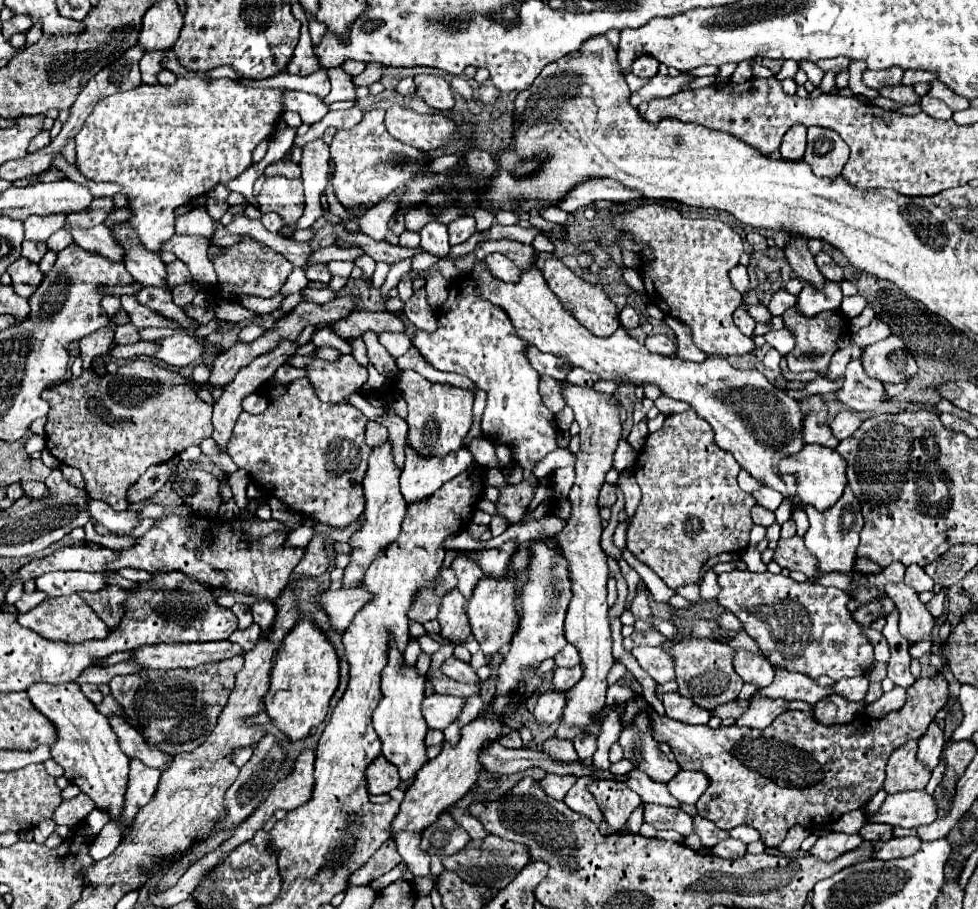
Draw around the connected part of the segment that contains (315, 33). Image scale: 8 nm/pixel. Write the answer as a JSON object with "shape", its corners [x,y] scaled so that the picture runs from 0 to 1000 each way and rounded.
{"shape":[[[314,17],[314,23],[316,23],[316,34],[318,34],[318,43],[320,43],[320,47],[324,50],[324,45],[332,39],[332,28],[328,28],[328,23],[322,23],[322,19],[318,19],[318,17]]]}

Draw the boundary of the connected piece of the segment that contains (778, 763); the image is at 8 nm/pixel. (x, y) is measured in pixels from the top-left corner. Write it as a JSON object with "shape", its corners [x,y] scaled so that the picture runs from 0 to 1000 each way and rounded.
{"shape":[[[964,743],[960,745],[948,745],[938,747],[927,758],[927,773],[923,780],[913,782],[901,791],[893,791],[889,787],[880,787],[872,795],[866,798],[839,798],[831,784],[823,782],[807,782],[799,784],[790,798],[782,802],[766,802],[766,800],[733,800],[727,802],[725,798],[702,798],[696,793],[688,793],[680,787],[672,787],[668,780],[664,780],[662,771],[655,767],[649,767],[647,771],[641,771],[635,798],[643,800],[647,798],[647,791],[653,782],[660,782],[666,791],[668,813],[682,817],[696,842],[696,846],[707,848],[719,848],[725,853],[725,868],[717,875],[717,881],[713,883],[713,892],[717,899],[729,903],[735,912],[747,914],[756,908],[766,908],[778,916],[778,925],[786,932],[797,930],[805,914],[813,908],[831,912],[842,908],[854,905],[862,894],[880,890],[891,877],[903,868],[905,859],[905,842],[909,835],[909,828],[917,824],[917,820],[923,820],[929,813],[940,813],[950,795],[956,791],[958,782],[968,776],[970,769],[970,754]]]}

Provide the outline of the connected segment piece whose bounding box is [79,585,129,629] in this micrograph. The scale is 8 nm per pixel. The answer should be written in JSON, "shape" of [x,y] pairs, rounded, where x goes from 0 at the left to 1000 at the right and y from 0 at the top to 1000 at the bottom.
{"shape":[[[113,644],[111,648],[105,648],[103,652],[81,652],[83,659],[87,659],[89,666],[103,679],[103,683],[111,692],[120,692],[122,683],[128,677],[128,661],[132,657],[132,650]]]}

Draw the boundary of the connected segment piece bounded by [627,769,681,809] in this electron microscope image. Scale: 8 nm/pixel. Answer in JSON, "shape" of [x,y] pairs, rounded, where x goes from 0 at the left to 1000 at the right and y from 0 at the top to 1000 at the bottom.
{"shape":[[[653,846],[643,850],[643,859],[641,859],[643,868],[647,868],[657,883],[670,883],[670,886],[682,886],[682,888],[696,888],[696,881],[692,881],[682,864],[670,861],[666,855],[662,855],[660,850],[655,850]]]}

